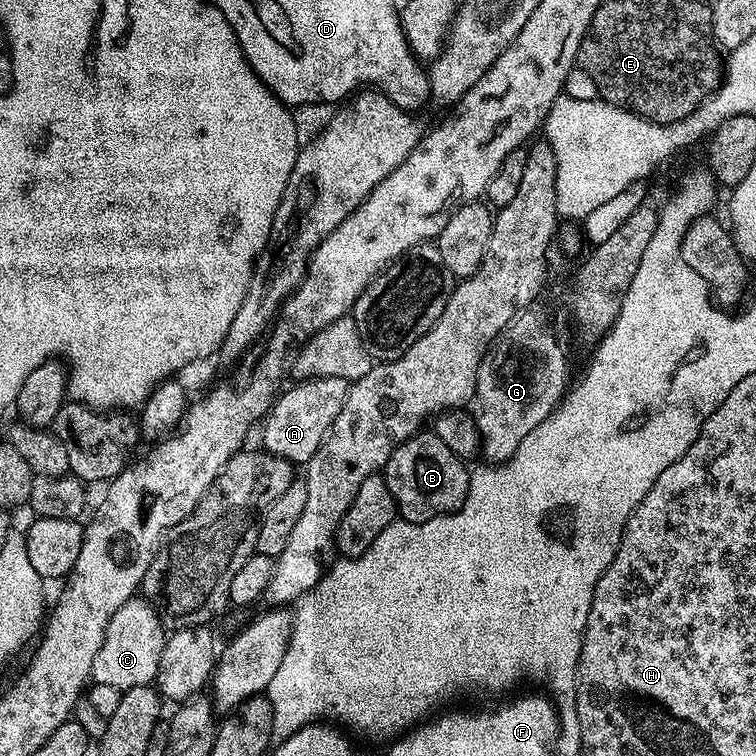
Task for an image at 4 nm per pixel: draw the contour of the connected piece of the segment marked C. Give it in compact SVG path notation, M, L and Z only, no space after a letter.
M143 598L128 600L126 606L122 606L122 610L114 614L114 618L110 618L110 626L106 626L106 638L102 638L102 646L98 649L98 654L94 654L91 679L102 686L114 686L122 694L134 686L151 685L158 674L158 658L162 658L165 639L165 626L152 605Z

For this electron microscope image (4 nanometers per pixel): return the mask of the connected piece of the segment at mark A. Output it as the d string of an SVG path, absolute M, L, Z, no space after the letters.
M314 376L301 379L293 388L279 393L273 400L268 415L262 421L264 427L263 451L288 460L293 466L307 465L308 459L324 445L329 430L346 402L349 381L337 376Z

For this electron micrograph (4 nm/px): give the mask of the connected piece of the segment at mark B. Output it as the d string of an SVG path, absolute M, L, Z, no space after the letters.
M421 430L393 450L384 463L382 475L386 486L390 486L399 519L421 524L437 514L459 510L468 493L470 468L442 438L430 430Z

